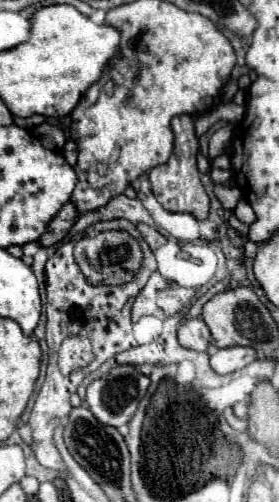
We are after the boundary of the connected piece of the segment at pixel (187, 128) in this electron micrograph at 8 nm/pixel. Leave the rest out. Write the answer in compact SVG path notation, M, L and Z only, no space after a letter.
M183 114L183 116L175 116L171 120L171 130L173 130L173 154L171 158L149 170L149 182L151 182L151 192L153 196L171 212L187 212L191 216L195 216L197 220L205 220L209 214L209 198L203 190L203 184L199 180L199 170L195 164L195 154L199 152L199 140L195 136L195 126L193 126L193 118Z

